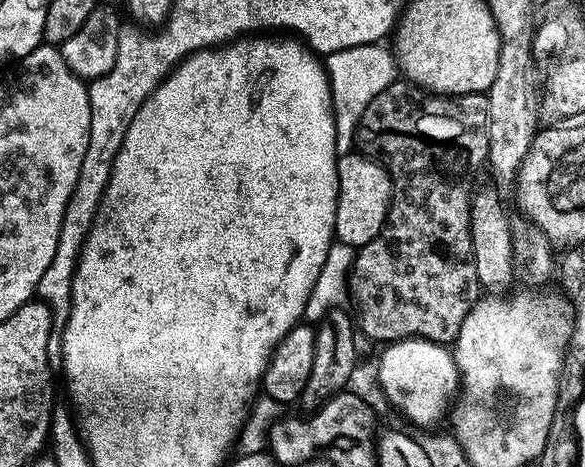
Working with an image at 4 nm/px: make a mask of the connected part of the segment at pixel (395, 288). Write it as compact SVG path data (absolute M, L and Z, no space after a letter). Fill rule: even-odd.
M472 92L466 96L442 96L434 94L429 99L429 112L427 112L427 122L421 126L425 130L422 136L403 135L401 133L389 133L377 136L375 142L383 150L384 155L379 158L379 163L389 172L389 177L393 183L393 202L389 205L389 219L385 229L380 232L371 242L367 242L362 248L356 249L353 257L353 265L349 271L348 295L353 296L353 304L357 307L355 311L355 324L360 335L369 340L381 340L380 342L392 342L395 340L407 340L410 338L420 338L422 340L433 340L436 344L452 345L460 333L463 322L469 314L470 308L477 303L482 295L483 289L477 281L477 271L473 261L473 238L471 234L471 195L469 196L469 180L465 177L465 168L457 164L461 156L457 152L449 152L445 144L454 144L457 148L469 148L473 156L484 157L489 147L487 135L487 125L489 123L489 98L488 95Z

